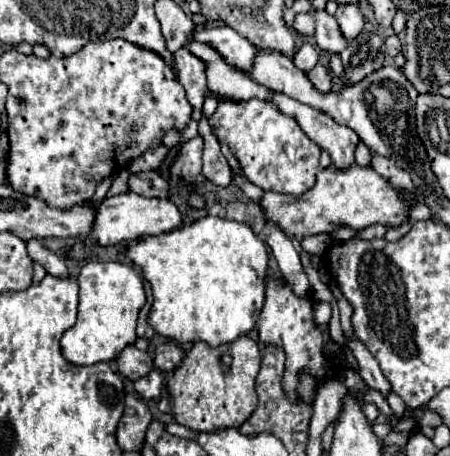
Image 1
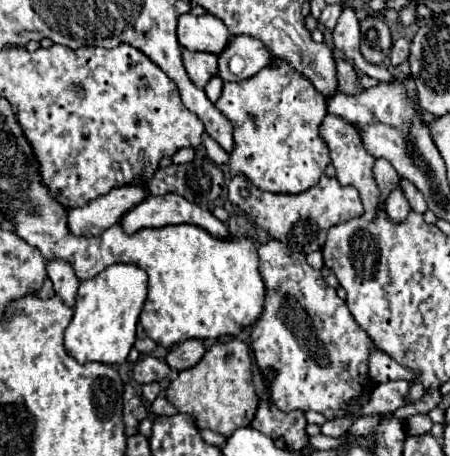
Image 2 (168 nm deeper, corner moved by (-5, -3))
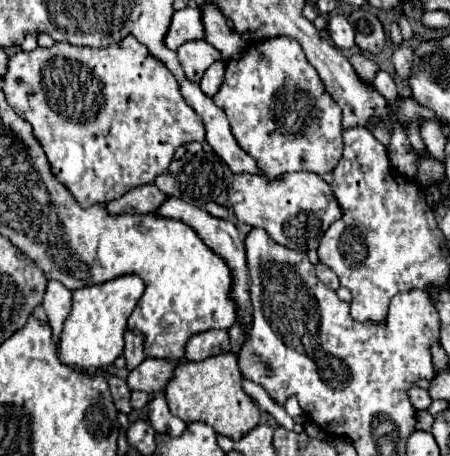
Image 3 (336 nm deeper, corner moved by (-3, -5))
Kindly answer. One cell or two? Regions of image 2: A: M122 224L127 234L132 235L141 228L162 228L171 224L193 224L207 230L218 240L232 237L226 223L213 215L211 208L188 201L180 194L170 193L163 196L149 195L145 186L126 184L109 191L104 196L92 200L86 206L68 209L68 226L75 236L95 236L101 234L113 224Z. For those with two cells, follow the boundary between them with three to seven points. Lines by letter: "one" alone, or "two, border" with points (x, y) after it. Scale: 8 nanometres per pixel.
A: two, border (149, 195), (130, 209), (119, 220), (120, 222)

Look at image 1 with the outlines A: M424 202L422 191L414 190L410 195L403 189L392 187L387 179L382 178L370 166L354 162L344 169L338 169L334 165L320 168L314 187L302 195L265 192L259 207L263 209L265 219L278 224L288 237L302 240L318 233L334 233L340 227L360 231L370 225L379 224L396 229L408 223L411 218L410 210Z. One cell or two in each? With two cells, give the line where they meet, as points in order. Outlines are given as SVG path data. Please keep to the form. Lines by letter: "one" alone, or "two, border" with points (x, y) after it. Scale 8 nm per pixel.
A: one

